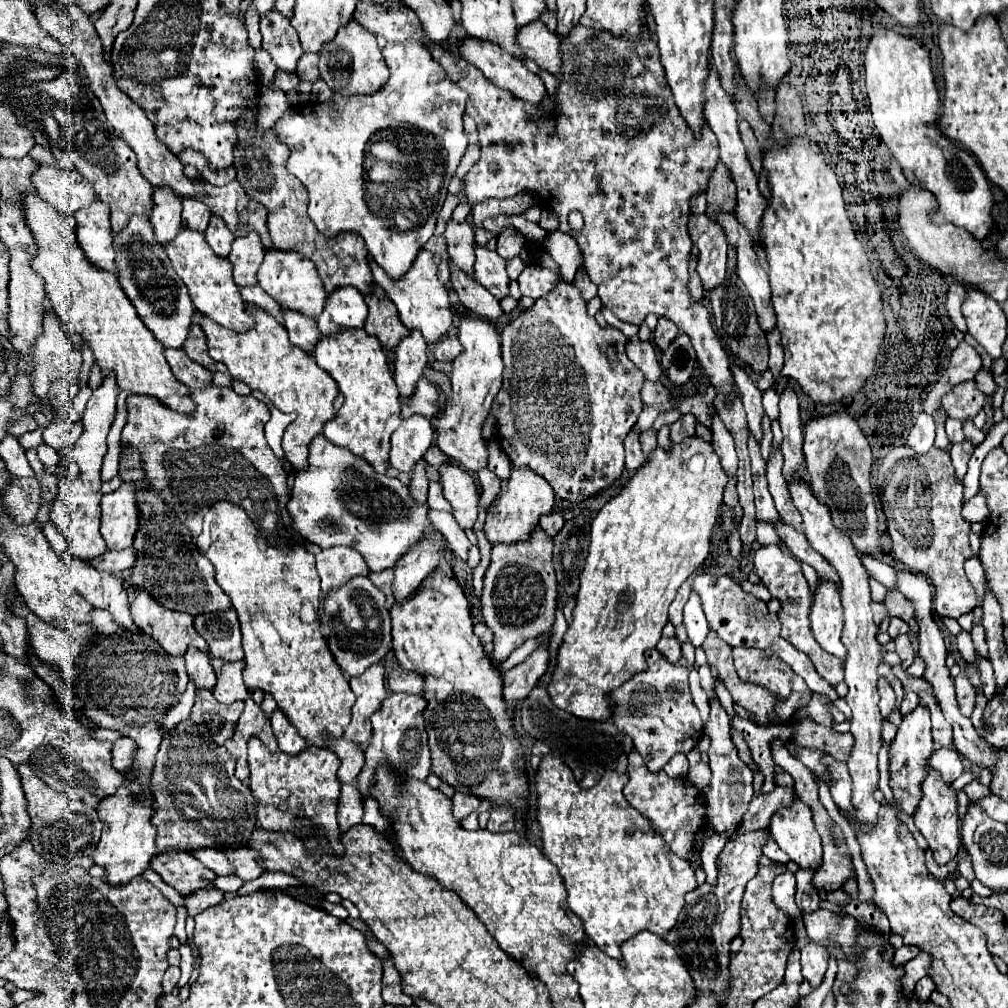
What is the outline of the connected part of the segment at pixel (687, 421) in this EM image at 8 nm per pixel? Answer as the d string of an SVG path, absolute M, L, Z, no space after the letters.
M683 415L679 421L671 425L671 441L681 441L689 435L695 433L695 417L693 415Z

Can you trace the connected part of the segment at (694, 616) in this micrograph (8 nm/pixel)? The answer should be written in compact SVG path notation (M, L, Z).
M691 593L689 601L683 609L683 623L689 633L689 641L695 647L699 647L709 633L709 623L705 621L705 613L701 609L701 597L697 597L697 593Z

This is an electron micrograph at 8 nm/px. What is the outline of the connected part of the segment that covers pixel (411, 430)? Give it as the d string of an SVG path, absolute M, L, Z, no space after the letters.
M413 415L401 421L399 429L391 435L389 465L395 467L397 471L411 473L415 463L433 445L433 439L435 439L435 429L431 427L427 417Z

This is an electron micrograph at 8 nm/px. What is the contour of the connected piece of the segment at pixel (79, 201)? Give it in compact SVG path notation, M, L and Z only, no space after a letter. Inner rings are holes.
M39 163L37 173L33 173L33 185L41 199L67 217L75 215L77 209L93 203L97 197L93 185L89 185L75 167L63 169L59 165Z

